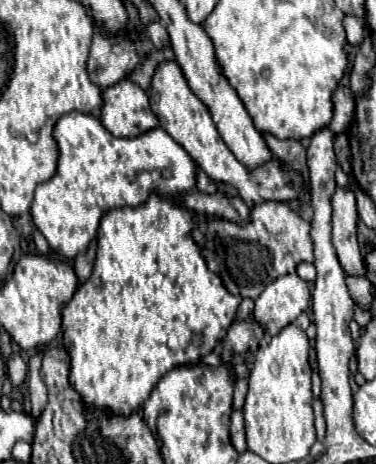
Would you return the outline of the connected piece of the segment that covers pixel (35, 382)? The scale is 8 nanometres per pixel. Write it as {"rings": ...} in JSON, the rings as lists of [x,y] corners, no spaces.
{"rings":[[[38,352],[35,356],[31,357],[28,362],[28,390],[31,400],[31,416],[37,419],[43,409],[45,408],[48,397],[46,386],[40,377],[40,367],[43,357],[43,352]]]}

